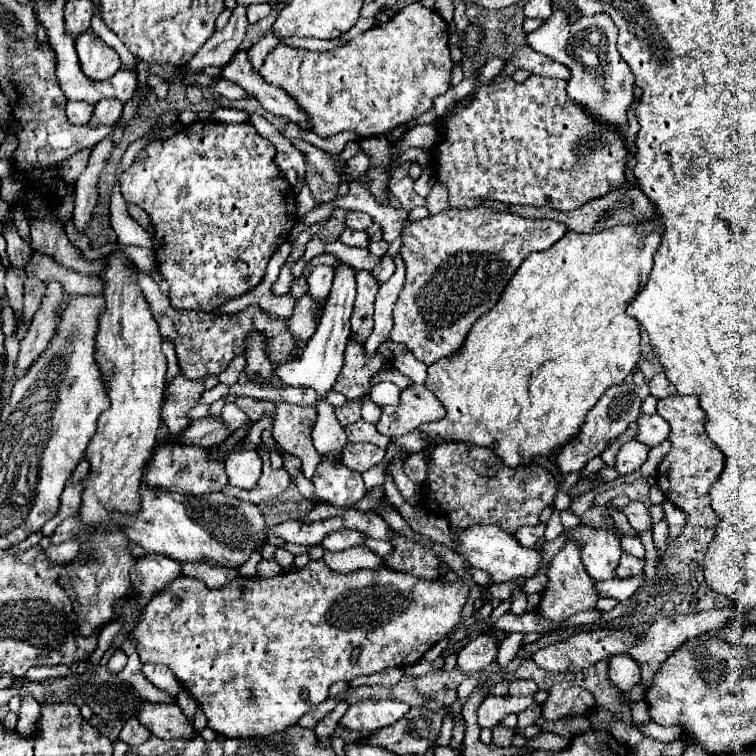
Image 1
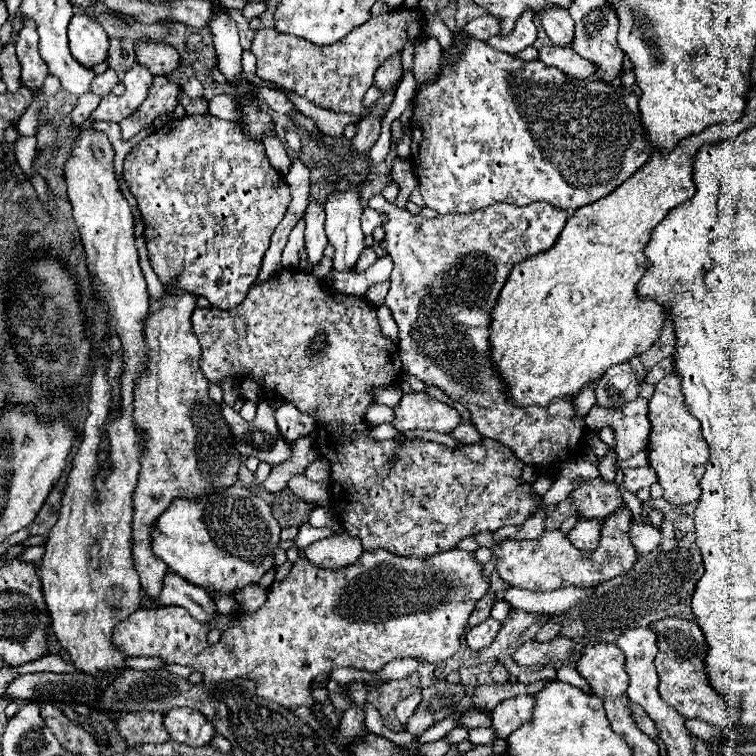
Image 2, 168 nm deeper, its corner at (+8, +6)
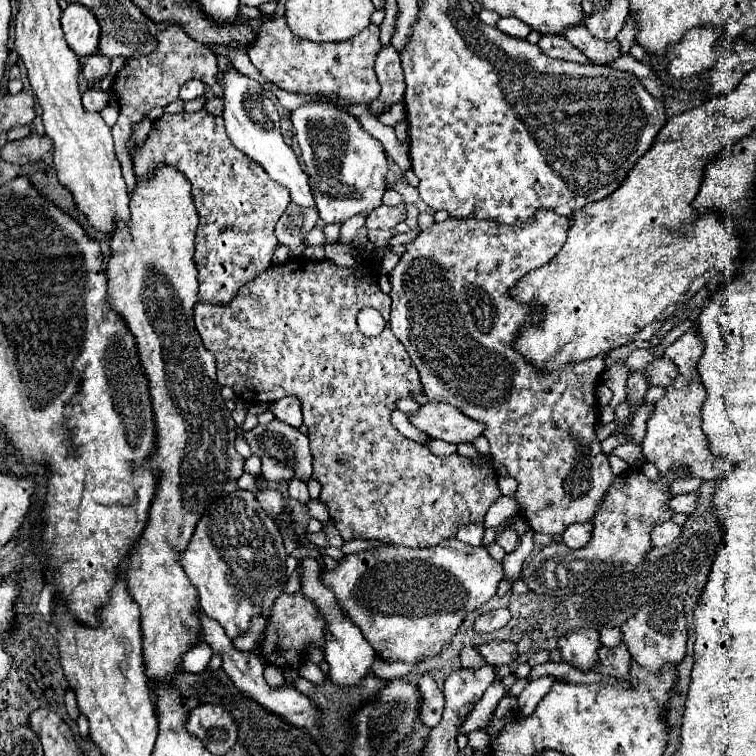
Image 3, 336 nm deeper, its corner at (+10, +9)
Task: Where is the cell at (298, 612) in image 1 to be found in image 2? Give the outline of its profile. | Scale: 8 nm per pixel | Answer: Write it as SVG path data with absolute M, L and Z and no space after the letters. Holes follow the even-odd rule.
M384 549L372 551L372 553L362 553L362 557L352 563L350 567L342 567L342 569L322 569L316 567L314 563L310 563L306 557L300 557L288 577L284 581L276 581L272 583L272 587L266 593L266 603L254 611L254 613L234 613L234 615L222 615L218 613L218 617L214 617L214 629L220 629L222 637L220 643L210 645L206 643L206 635L210 631L210 625L198 625L198 621L194 621L194 617L190 617L190 613L186 613L186 609L178 607L178 605L164 605L164 607L156 607L156 609L138 609L134 611L130 617L126 617L126 621L120 621L114 627L114 645L118 645L118 649L122 649L122 653L126 655L134 655L134 657L158 657L164 663L178 663L178 665L186 665L198 673L202 673L202 679L206 685L218 685L226 679L234 679L234 677L246 677L246 679L254 679L258 693L268 699L274 701L282 707L288 709L296 709L296 707L310 707L314 705L314 697L310 691L310 683L322 675L322 673L332 673L336 667L354 667L354 669L364 669L364 671L380 671L386 663L390 663L392 659L402 659L402 657L418 657L422 661L428 663L438 663L444 661L448 657L452 657L458 647L460 647L460 637L464 633L464 627L468 625L468 617L476 605L476 601L486 593L488 589L488 579L482 577L482 565L478 565L474 561L474 555L468 551L460 551L460 549L450 549L446 553L438 553L434 557L428 559L416 559L416 557L400 557L394 553L388 553Z

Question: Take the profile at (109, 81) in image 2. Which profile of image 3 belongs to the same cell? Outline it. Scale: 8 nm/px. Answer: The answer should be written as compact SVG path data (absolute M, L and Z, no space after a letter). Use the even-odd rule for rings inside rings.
M90 54L84 58L84 64L82 64L82 74L86 80L100 80L108 74L110 70L110 58L106 58L104 54Z

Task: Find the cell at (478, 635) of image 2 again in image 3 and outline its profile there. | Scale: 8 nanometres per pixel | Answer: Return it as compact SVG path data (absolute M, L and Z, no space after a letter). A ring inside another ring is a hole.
M508 608L492 610L492 612L486 612L486 614L478 616L478 620L474 624L474 630L478 634L488 634L488 632L494 632L494 630L506 626L508 620L510 620L510 610Z

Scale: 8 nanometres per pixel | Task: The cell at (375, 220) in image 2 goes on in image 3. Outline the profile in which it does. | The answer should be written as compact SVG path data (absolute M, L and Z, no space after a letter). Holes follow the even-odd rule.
M400 204L400 206L380 206L376 208L368 218L366 218L366 228L368 230L374 230L374 228L386 228L386 230L392 230L398 222L404 222L406 220L406 206Z

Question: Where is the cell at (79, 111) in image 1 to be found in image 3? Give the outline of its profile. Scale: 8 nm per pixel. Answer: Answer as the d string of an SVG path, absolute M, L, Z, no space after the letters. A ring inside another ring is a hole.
M88 88L82 94L82 104L86 112L100 112L102 108L106 108L110 102L110 92L104 90L96 90L96 88Z

